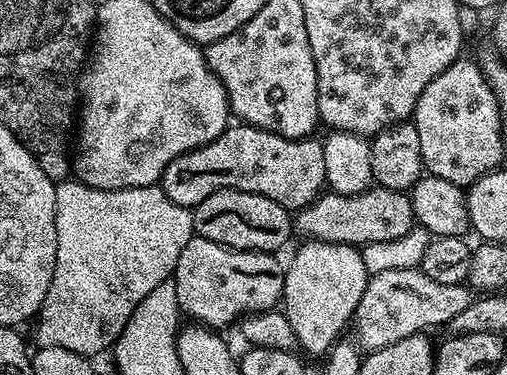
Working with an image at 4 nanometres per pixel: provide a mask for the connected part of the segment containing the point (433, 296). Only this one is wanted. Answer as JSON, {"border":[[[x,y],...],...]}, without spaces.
{"border":[[[418,268],[380,270],[366,281],[364,298],[360,298],[358,309],[354,312],[352,332],[354,328],[353,335],[359,349],[369,354],[384,346],[392,346],[392,342],[400,342],[400,338],[430,330],[426,328],[446,326],[456,314],[468,309],[475,299],[475,293],[466,284],[444,286],[444,282],[432,282],[432,278]]]}

